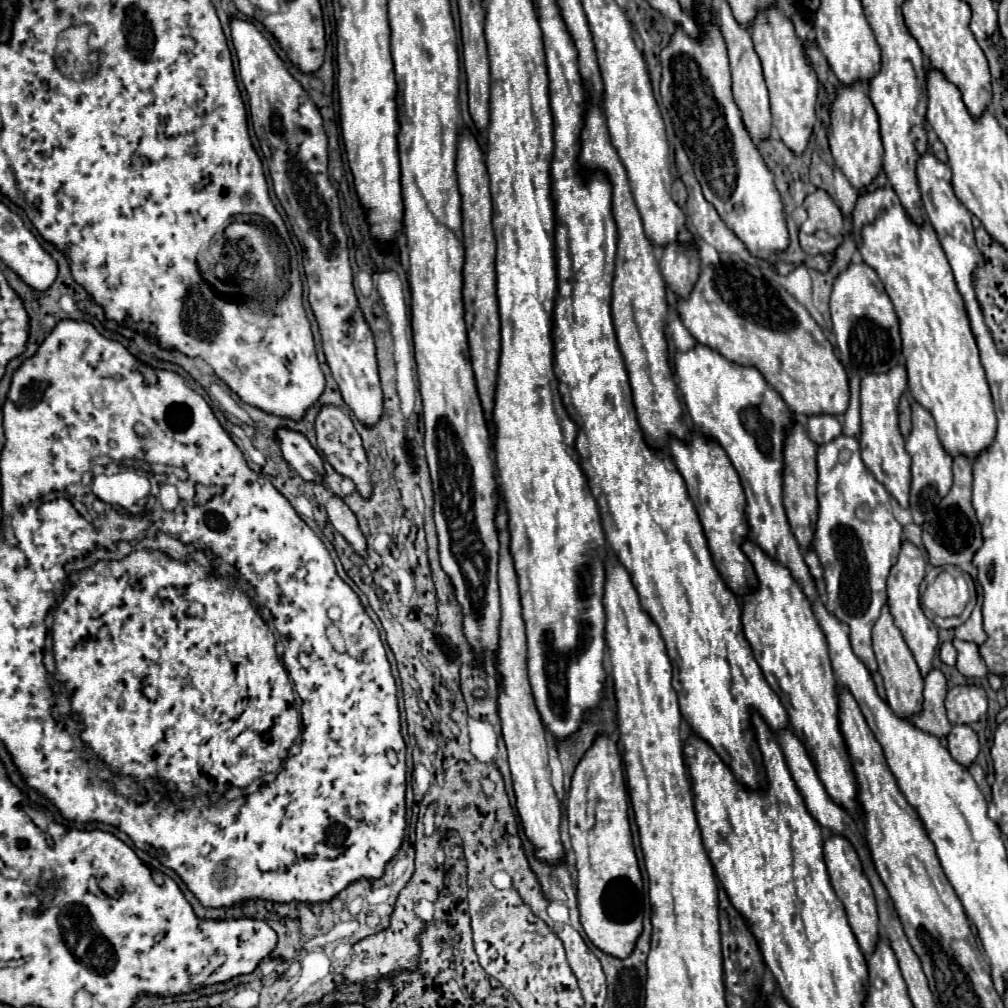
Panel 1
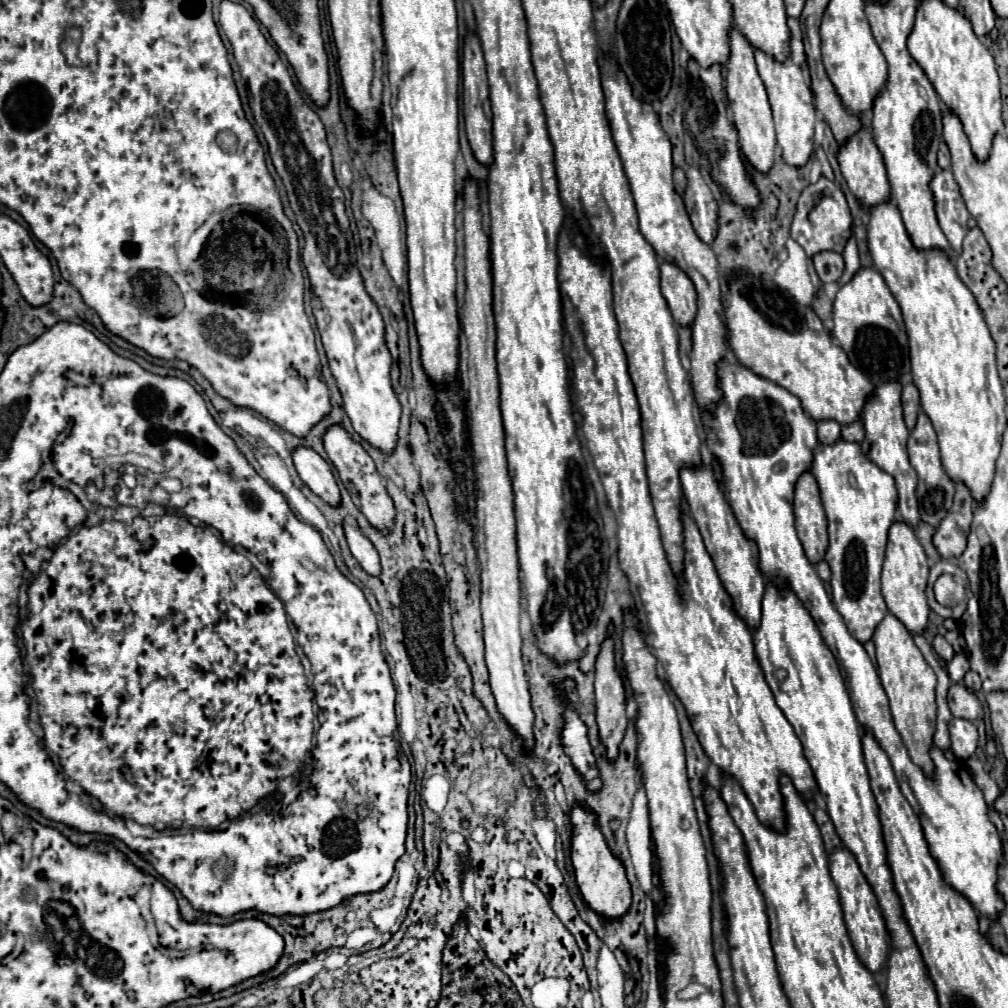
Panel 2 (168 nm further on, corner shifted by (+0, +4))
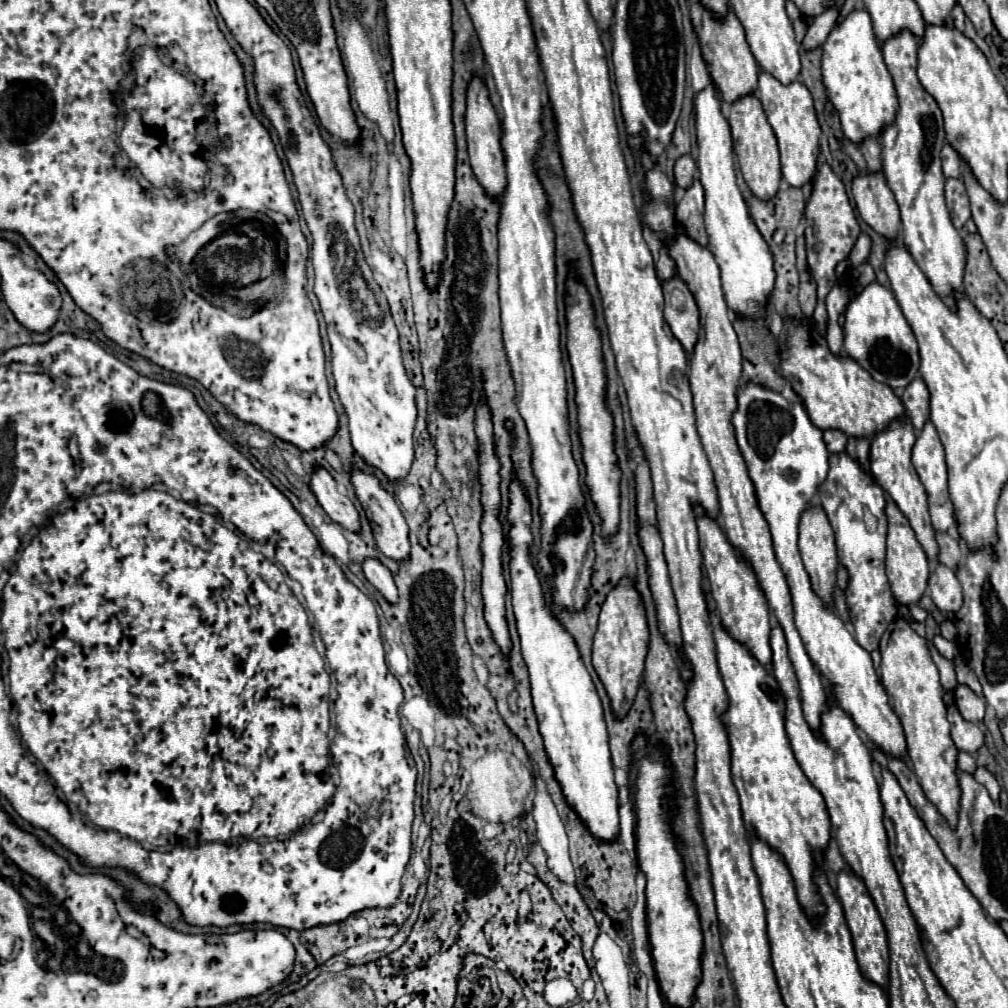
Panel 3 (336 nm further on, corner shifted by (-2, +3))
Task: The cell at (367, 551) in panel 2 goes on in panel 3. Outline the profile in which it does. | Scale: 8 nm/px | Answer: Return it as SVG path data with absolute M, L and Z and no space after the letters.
M366 559L364 561L364 575L384 595L384 599L388 603L392 603L392 605L398 603L398 589L394 585L392 573L378 559Z

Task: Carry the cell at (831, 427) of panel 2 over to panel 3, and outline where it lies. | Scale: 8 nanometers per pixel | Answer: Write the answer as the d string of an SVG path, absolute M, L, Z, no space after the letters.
M828 429L828 431L824 431L824 441L826 441L826 445L828 445L828 451L830 451L830 453L842 453L842 451L846 449L848 437L846 437L842 431Z

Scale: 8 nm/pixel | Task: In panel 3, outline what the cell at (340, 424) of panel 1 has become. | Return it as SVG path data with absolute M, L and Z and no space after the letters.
M352 471L352 483L354 483L354 489L356 489L358 499L360 499L362 505L364 505L364 511L366 511L366 517L368 517L370 527L372 527L372 531L374 531L374 539L376 539L378 549L380 549L386 557L390 557L390 559L394 559L394 561L406 561L406 559L410 559L408 525L406 525L404 515L402 515L398 503L394 501L394 497L380 487L380 481L378 481L374 475L366 475L366 473L362 473L362 471Z

